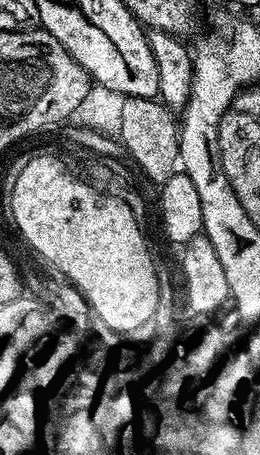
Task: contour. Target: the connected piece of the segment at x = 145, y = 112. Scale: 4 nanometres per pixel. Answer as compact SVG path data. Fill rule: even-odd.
M125 96L122 132L118 140L123 145L126 156L129 156L153 180L153 185L165 184L181 167L178 116L159 99Z

